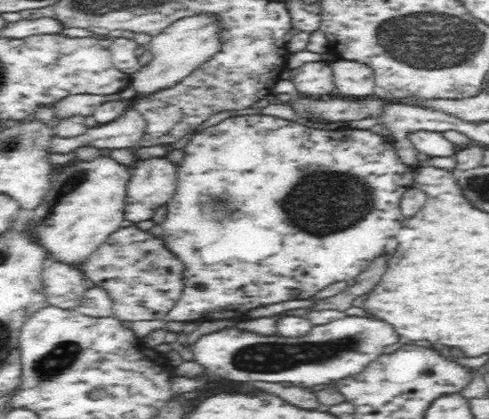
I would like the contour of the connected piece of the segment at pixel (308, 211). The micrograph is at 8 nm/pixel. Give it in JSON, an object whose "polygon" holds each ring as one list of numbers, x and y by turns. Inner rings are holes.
{"polygon":[[247,114,240,116,231,116,230,118,224,119,222,122,219,122,216,125,204,128,200,132,193,135,191,140,184,146,183,153,185,157,178,164,177,168,177,183,176,183,176,193,173,195,173,198,168,202,167,208,161,213,167,213,165,221,159,221,161,227,165,229,162,233,162,238,164,243,167,244,168,248,185,263,185,287,183,293,181,294,181,299,177,301,176,306,173,307,167,315,165,315,164,320,167,321,205,321,213,319,236,319,236,320,245,320,245,317,255,309,260,309,260,307,265,306,275,306,278,303,293,301,293,300,306,300,309,297,313,297,315,293,323,291,327,285,333,285,333,283,339,283,339,281,349,281,349,279,355,279,361,271,365,271,372,263,376,257,380,257,383,253,383,247,389,243,389,239,393,239,393,235,397,235,397,231,401,231,401,221,403,221,403,215,401,212,401,199,404,199,404,196,408,194,409,188,413,188,413,172,415,164,408,166,406,163,401,161,401,158,397,155,395,145,392,141,385,136,376,134,371,130,356,130,349,128,346,130,324,130,319,128,312,128,305,126,304,124,299,124,298,122,285,120,283,118,278,118,275,116,267,114]]}

